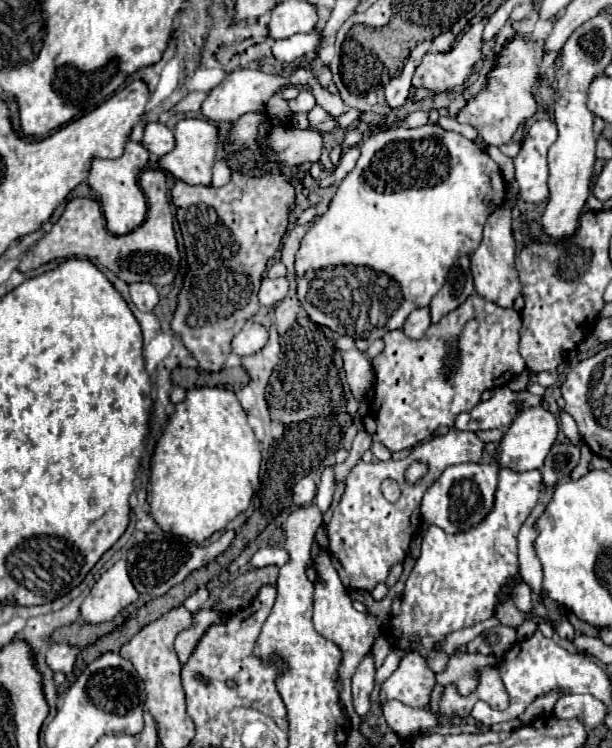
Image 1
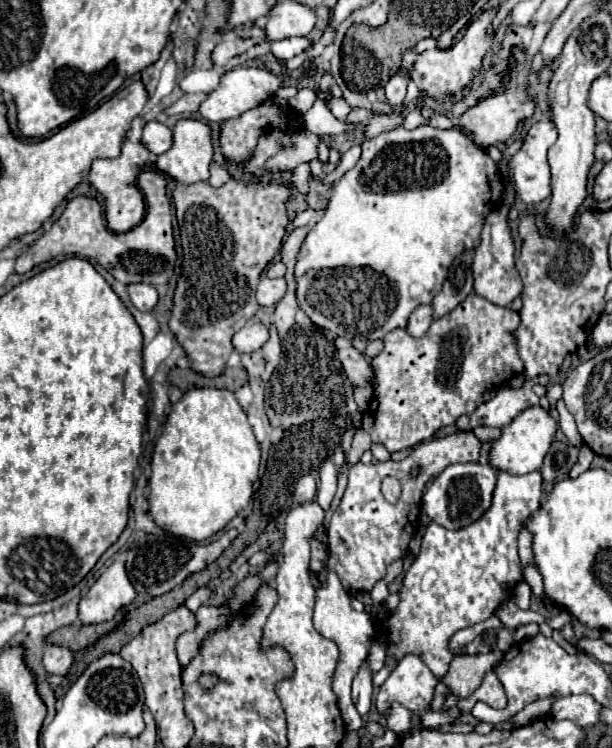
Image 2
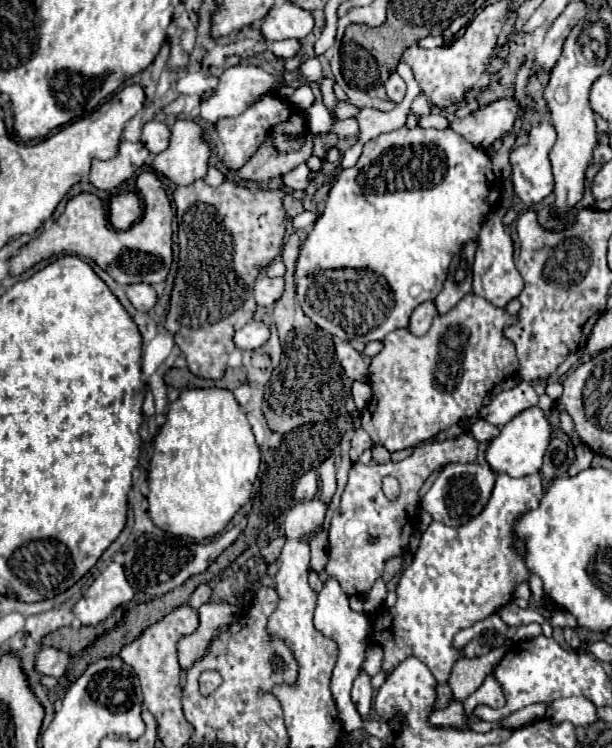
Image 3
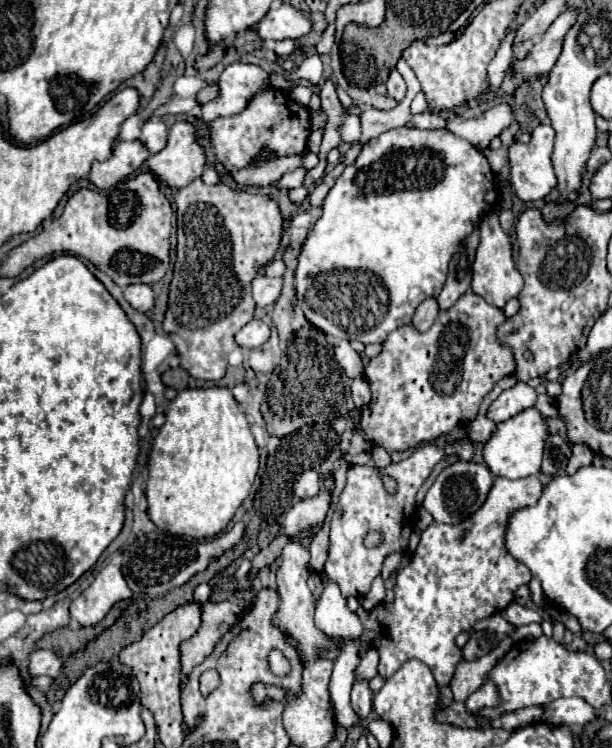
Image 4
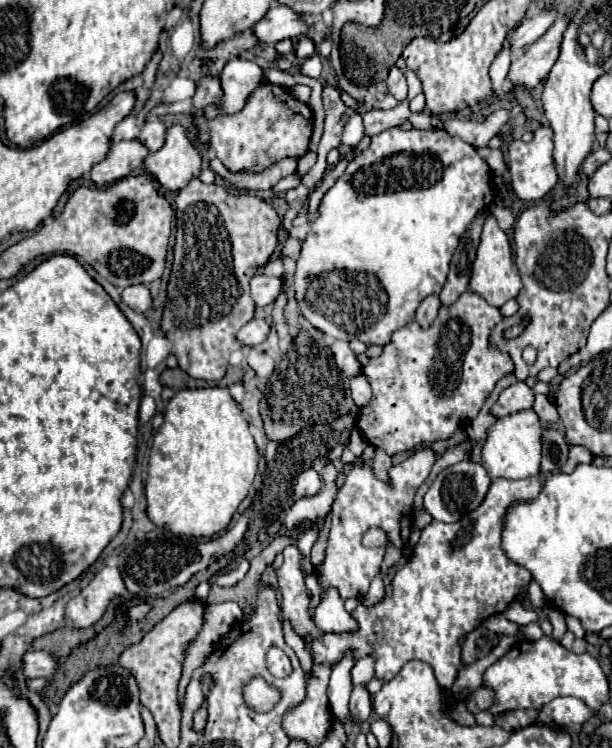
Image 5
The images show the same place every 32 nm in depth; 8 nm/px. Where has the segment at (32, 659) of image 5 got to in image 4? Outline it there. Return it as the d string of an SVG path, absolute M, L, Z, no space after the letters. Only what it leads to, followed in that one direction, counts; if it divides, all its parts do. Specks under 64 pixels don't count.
M36 650L30 656L30 674L32 676L52 676L58 678L64 666L64 658L54 650Z

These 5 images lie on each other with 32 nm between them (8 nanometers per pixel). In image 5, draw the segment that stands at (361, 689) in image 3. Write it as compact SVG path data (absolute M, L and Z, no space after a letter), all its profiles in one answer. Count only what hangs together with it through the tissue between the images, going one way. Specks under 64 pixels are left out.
M364 684L362 686L354 686L352 696L350 696L350 710L352 710L352 716L354 716L354 720L358 724L368 720L368 716L372 712L372 696L366 690Z

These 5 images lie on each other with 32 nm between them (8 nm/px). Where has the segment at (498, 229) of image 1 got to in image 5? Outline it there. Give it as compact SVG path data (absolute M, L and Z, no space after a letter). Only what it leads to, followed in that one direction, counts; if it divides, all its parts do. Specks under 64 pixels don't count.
M488 214L484 220L484 228L482 228L482 238L480 238L480 246L478 246L478 254L472 266L472 278L470 278L470 290L480 294L488 304L500 308L504 302L508 302L510 298L516 298L518 292L522 288L522 280L520 274L512 262L512 248L510 248L510 240L506 236L504 230L500 230L498 220L494 218L494 214Z

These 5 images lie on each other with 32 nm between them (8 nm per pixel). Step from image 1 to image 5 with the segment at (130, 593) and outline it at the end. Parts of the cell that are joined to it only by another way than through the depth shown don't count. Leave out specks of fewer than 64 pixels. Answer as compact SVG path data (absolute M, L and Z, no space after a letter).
M104 566L94 580L68 602L66 622L74 624L76 628L88 628L104 616L114 598L124 598L128 594L130 592L124 588L120 570L114 566Z

